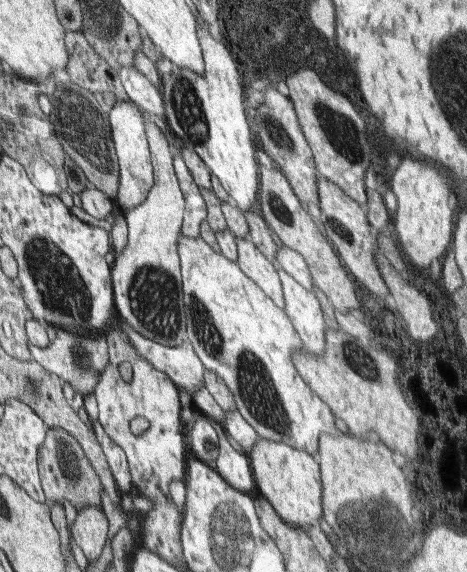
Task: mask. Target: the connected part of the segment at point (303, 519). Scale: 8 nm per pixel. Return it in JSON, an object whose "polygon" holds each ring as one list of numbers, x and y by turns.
{"polygon":[[260,436,248,452,249,454,246,453,246,456,249,458,251,468,253,468,253,476,257,484,256,492,267,498,282,520,288,526,303,528,303,530,307,530,314,523,320,524,321,517,324,518,324,508,322,508,322,482,320,482,320,468,317,458,308,452,298,451,284,443,274,442]]}

